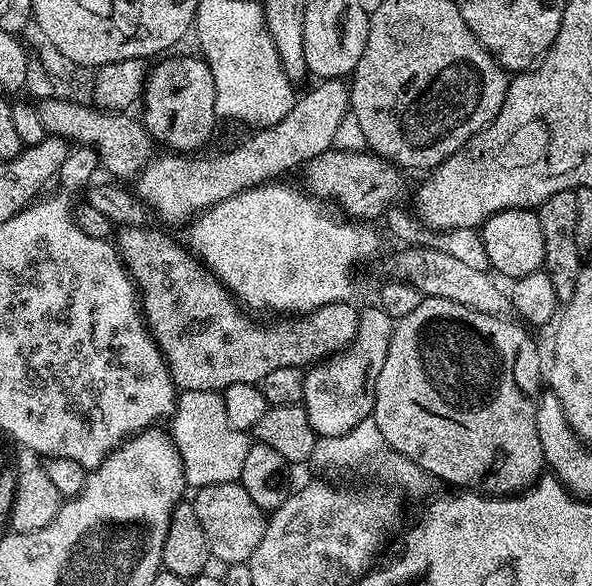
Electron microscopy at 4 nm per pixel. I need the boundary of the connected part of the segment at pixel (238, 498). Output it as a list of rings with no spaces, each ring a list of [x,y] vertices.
[[[236,481],[208,485],[196,490],[194,497],[197,498],[192,498],[191,503],[199,515],[199,523],[203,523],[203,535],[207,535],[210,558],[214,562],[222,561],[225,565],[244,566],[248,563],[251,555],[255,555],[255,547],[259,547],[259,542],[263,540],[263,531],[267,520],[266,510],[261,509],[259,503],[255,503],[255,499],[251,499],[251,495],[247,495],[245,488]]]

